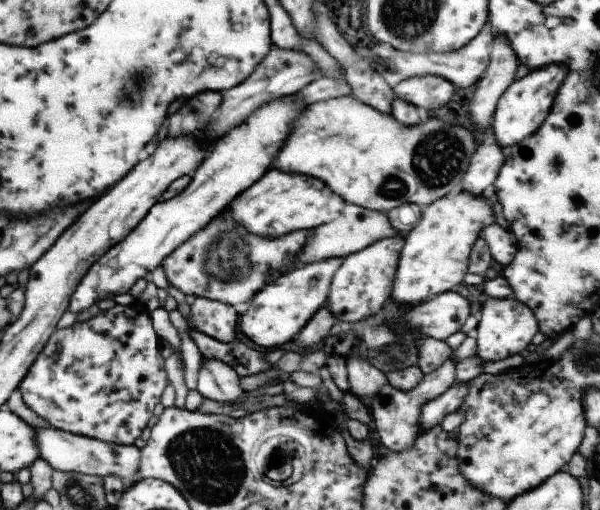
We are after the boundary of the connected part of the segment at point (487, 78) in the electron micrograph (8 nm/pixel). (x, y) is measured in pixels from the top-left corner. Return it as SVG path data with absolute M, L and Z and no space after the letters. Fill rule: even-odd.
M494 35L488 67L474 87L475 93L470 101L471 119L478 130L490 125L498 99L516 80L518 66L518 58L506 35Z

